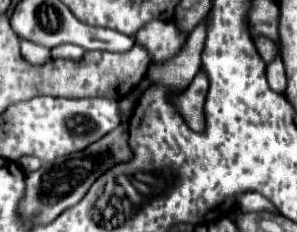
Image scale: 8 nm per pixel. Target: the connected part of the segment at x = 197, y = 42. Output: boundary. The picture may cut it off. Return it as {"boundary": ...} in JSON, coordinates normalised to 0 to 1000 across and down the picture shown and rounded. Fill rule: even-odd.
{"boundary":[[[697,73],[670,91],[670,108],[643,134],[630,194],[562,272],[549,280],[508,280],[495,306],[495,332],[508,358],[556,358],[582,366],[596,384],[623,384],[636,349],[657,332],[657,315],[677,289],[677,211],[690,194],[690,151],[697,151]]]}

